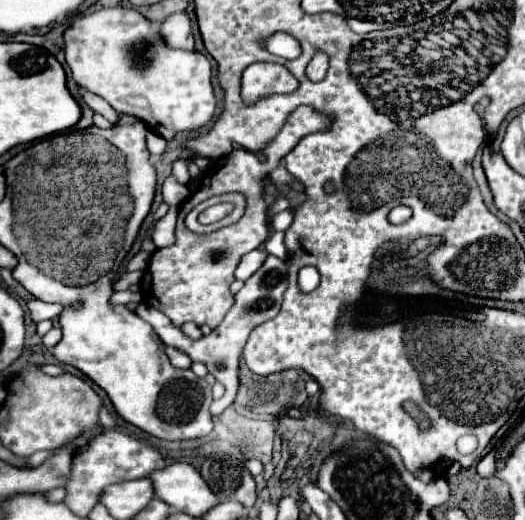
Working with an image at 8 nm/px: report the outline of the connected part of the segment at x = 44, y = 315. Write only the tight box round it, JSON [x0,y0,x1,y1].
[28,299,62,323]

